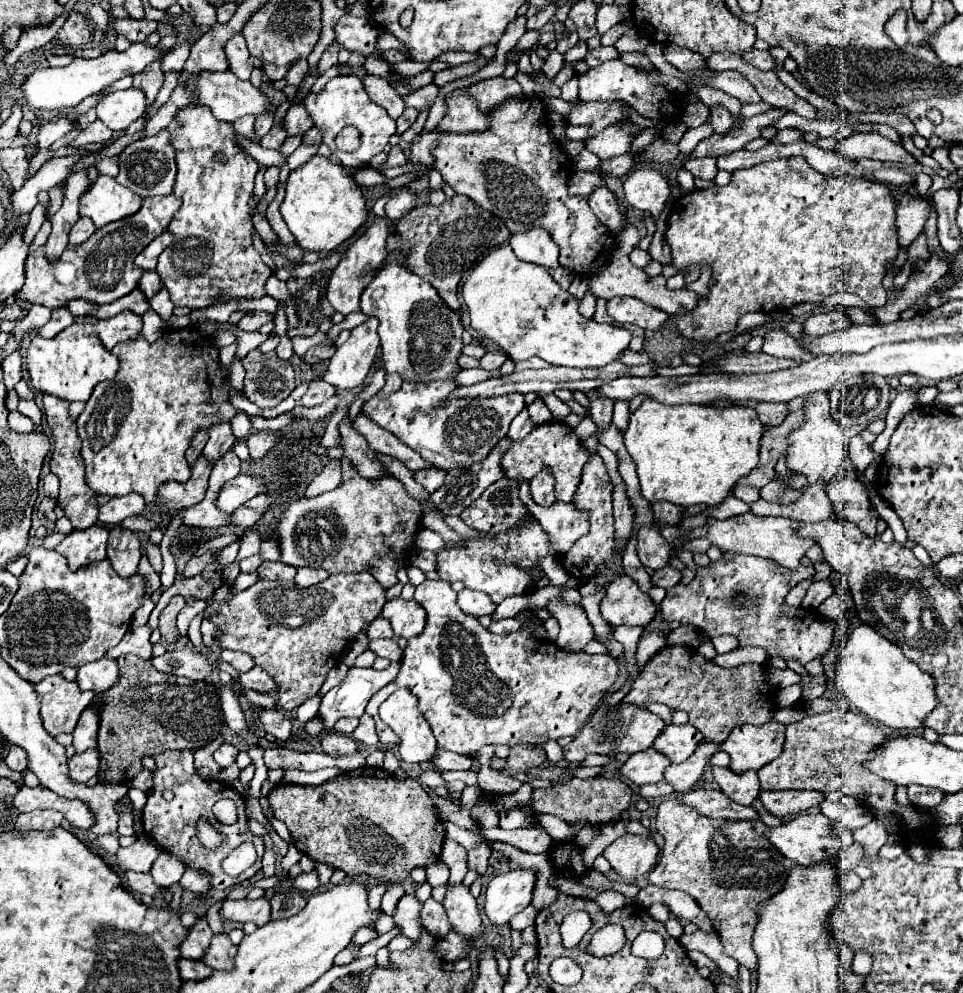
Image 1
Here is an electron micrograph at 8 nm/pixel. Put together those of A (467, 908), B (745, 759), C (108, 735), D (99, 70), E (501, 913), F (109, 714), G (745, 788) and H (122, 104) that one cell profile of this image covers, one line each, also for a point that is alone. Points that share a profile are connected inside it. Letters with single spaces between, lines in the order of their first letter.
A
B
C F
D
E
G
H

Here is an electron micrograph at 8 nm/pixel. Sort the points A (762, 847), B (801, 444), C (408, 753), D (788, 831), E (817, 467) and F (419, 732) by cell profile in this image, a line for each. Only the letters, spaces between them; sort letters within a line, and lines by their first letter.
A
B E
C F
D

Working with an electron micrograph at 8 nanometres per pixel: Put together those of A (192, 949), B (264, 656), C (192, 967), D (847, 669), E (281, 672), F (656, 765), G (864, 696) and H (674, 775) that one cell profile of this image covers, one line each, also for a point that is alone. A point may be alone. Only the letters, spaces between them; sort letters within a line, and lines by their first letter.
A
B E
C
D G
F
H

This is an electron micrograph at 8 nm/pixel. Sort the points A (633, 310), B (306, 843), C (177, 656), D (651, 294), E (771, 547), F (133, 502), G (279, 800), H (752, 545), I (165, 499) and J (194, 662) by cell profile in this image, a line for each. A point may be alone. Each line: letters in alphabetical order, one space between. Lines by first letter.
A
B G
C J
D
E H
F
I

